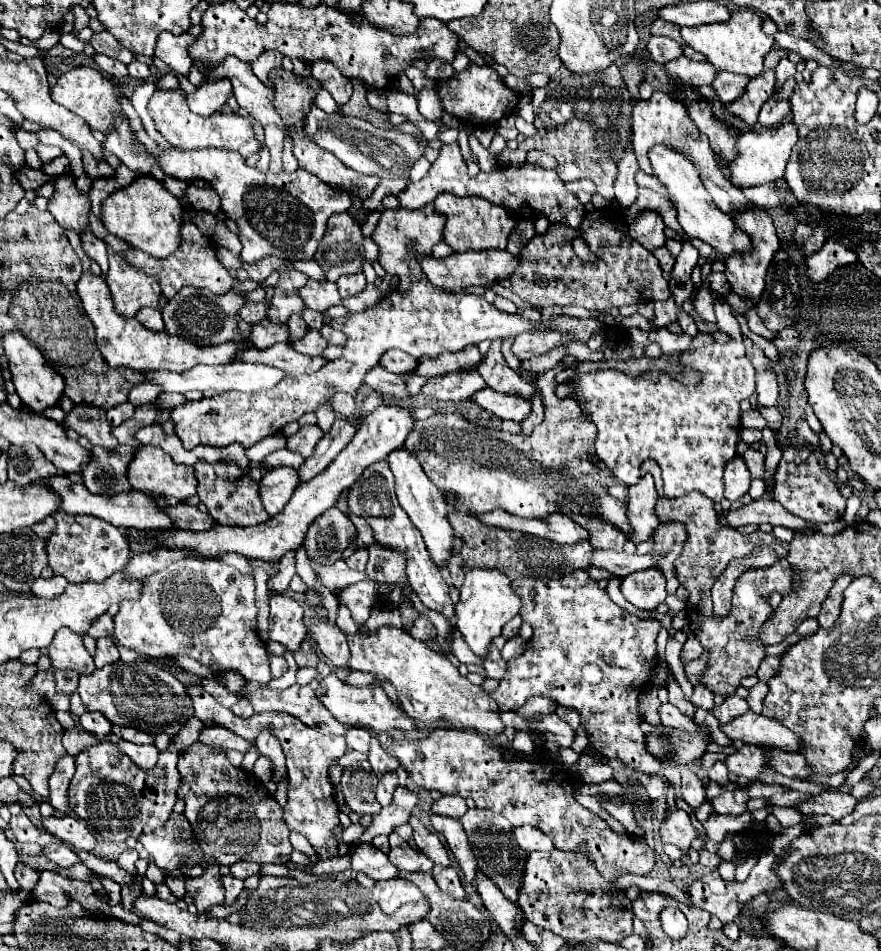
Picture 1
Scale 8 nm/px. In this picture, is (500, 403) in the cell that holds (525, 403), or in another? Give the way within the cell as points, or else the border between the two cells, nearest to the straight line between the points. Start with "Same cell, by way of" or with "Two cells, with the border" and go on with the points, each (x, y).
Same cell, by way of (512, 412)

